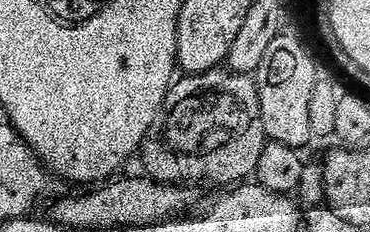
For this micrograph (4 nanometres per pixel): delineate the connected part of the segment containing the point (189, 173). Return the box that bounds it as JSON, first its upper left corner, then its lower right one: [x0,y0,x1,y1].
[139,69,266,185]

